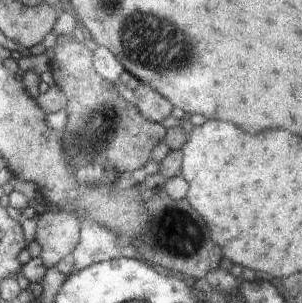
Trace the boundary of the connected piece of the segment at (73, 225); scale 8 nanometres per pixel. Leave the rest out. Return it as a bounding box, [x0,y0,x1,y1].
[36,209,81,268]

